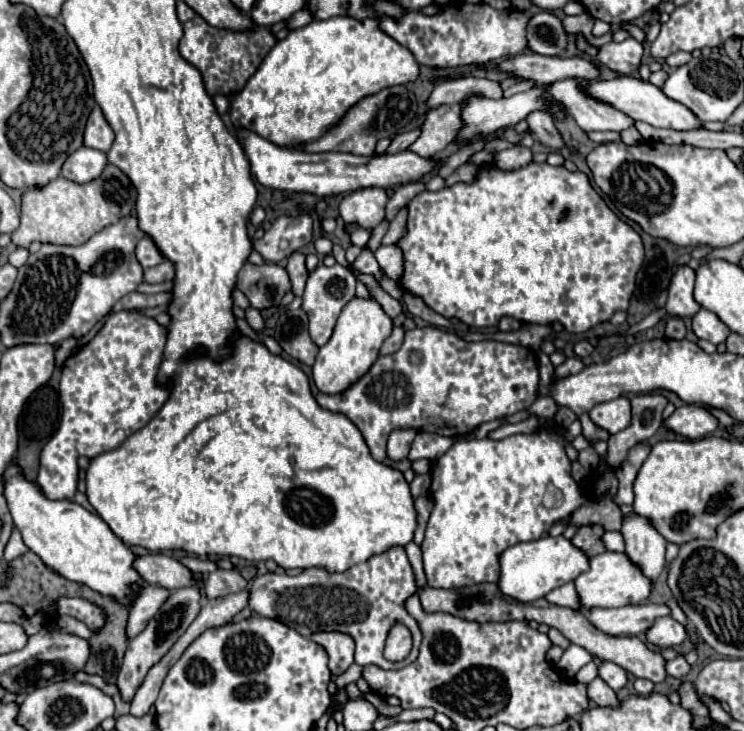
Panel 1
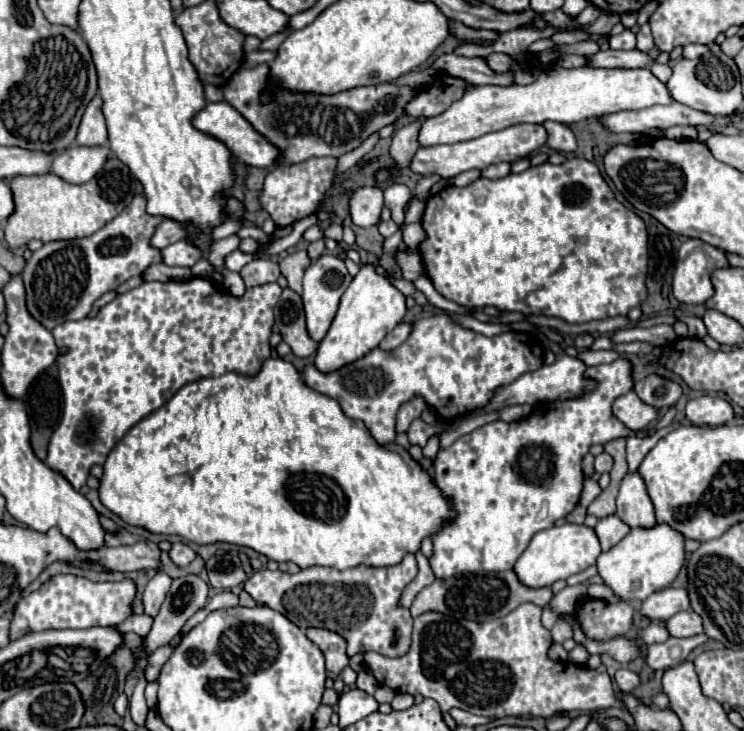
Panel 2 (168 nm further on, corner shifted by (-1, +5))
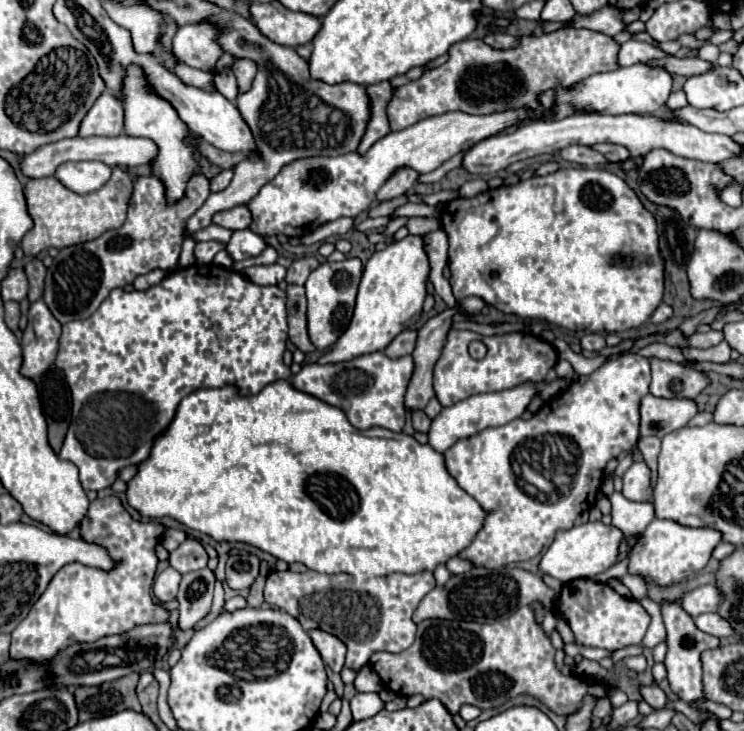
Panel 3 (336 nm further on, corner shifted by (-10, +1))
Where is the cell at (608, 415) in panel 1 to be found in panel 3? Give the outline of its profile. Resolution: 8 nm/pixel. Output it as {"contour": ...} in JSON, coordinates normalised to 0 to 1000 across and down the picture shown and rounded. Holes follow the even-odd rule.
{"contour":[[[871,538],[860,549],[860,595],[892,598],[922,584],[935,562],[930,546],[887,546]]]}

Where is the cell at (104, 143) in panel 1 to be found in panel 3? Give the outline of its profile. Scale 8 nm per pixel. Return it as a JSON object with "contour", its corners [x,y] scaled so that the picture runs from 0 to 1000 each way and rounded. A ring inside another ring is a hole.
{"contour":[[[142,122],[113,160],[108,171],[108,187],[124,187],[124,185],[153,187],[161,185],[164,176],[167,176],[164,141],[148,122]]]}

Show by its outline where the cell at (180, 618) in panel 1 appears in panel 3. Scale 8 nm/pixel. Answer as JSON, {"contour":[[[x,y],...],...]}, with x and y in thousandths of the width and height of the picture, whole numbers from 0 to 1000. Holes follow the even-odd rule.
{"contour":[[[266,778],[245,787],[239,808],[239,860],[258,860],[261,852],[282,836],[288,792],[290,789],[282,778]]]}

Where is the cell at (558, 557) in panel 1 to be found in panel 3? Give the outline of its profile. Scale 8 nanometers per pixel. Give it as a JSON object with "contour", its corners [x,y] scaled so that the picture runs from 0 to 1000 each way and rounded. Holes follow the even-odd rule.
{"contour":[[[806,713],[785,715],[785,718],[769,721],[763,726],[750,726],[742,746],[728,759],[728,765],[723,770],[723,781],[728,787],[753,792],[755,798],[766,798],[772,792],[796,792],[798,787],[815,781],[817,776],[823,776],[828,770],[833,737],[836,737],[833,724],[828,724],[823,718],[812,718]]]}

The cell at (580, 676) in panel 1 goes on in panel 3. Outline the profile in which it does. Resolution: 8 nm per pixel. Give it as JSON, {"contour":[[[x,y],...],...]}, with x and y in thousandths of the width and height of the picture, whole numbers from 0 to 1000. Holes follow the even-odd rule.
{"contour":[[[864,895],[840,900],[839,907],[843,914],[856,921],[866,918],[870,912],[870,904]]]}

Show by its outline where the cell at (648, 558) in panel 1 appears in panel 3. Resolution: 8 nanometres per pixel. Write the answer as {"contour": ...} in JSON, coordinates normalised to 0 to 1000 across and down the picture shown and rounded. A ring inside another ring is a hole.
{"contour":[[[849,633],[849,639],[839,647],[839,669],[836,677],[855,688],[876,688],[876,661],[874,642],[868,633]]]}

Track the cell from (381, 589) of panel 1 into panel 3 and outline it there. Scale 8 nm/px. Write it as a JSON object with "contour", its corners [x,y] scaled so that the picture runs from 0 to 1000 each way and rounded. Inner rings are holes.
{"contour":[[[368,781],[358,792],[355,822],[390,839],[411,863],[433,860],[460,874],[468,885],[465,912],[481,918],[503,893],[538,893],[556,880],[559,852],[554,850],[554,839],[565,819],[581,806],[583,787],[578,781],[565,781],[556,787],[527,784],[500,789],[495,795],[478,795],[468,784],[438,787],[427,781]]]}

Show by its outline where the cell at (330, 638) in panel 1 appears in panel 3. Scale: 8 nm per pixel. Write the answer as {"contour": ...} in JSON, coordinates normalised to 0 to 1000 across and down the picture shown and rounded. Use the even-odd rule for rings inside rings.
{"contour":[[[419,860],[419,863],[414,863],[414,869],[417,869],[422,885],[430,891],[435,907],[449,921],[457,921],[460,912],[462,912],[462,904],[465,904],[465,882],[454,871],[449,871],[449,869],[438,866],[438,863]]]}

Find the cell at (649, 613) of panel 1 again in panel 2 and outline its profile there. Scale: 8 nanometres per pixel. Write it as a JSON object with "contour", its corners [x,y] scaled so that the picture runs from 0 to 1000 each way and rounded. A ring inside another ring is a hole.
{"contour":[[[897,803],[883,811],[878,811],[872,819],[862,825],[862,839],[870,841],[872,847],[883,850],[897,850],[913,836],[923,836],[926,828],[926,811],[923,806],[907,806]]]}

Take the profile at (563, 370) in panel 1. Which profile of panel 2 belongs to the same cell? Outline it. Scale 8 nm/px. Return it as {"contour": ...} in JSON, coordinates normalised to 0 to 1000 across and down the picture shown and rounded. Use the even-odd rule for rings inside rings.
{"contour":[[[819,477],[819,480],[784,480],[778,483],[778,491],[786,499],[808,499],[808,497],[824,497],[832,488],[829,480]]]}

